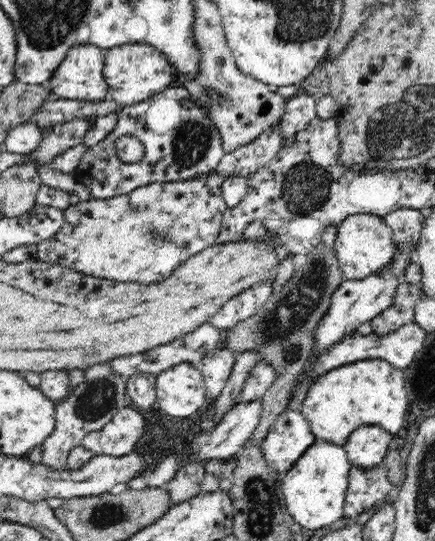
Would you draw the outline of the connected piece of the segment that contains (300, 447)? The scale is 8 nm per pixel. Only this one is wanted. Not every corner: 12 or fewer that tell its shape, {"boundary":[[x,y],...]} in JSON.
{"boundary":[[300,409],[275,418],[261,447],[269,469],[290,470],[315,442]]}

